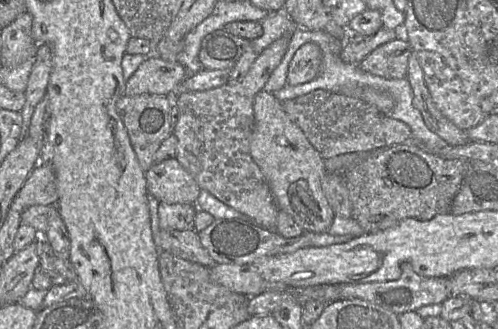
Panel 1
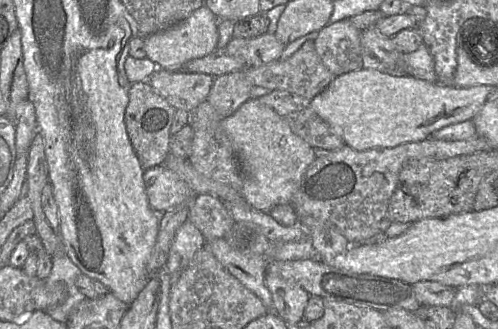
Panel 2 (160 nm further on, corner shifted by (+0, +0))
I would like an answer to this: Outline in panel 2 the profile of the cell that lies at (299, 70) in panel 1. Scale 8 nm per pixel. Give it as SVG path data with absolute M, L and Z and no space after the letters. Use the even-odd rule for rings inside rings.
M350 20L326 25L314 44L323 64L336 77L363 68L361 30Z

